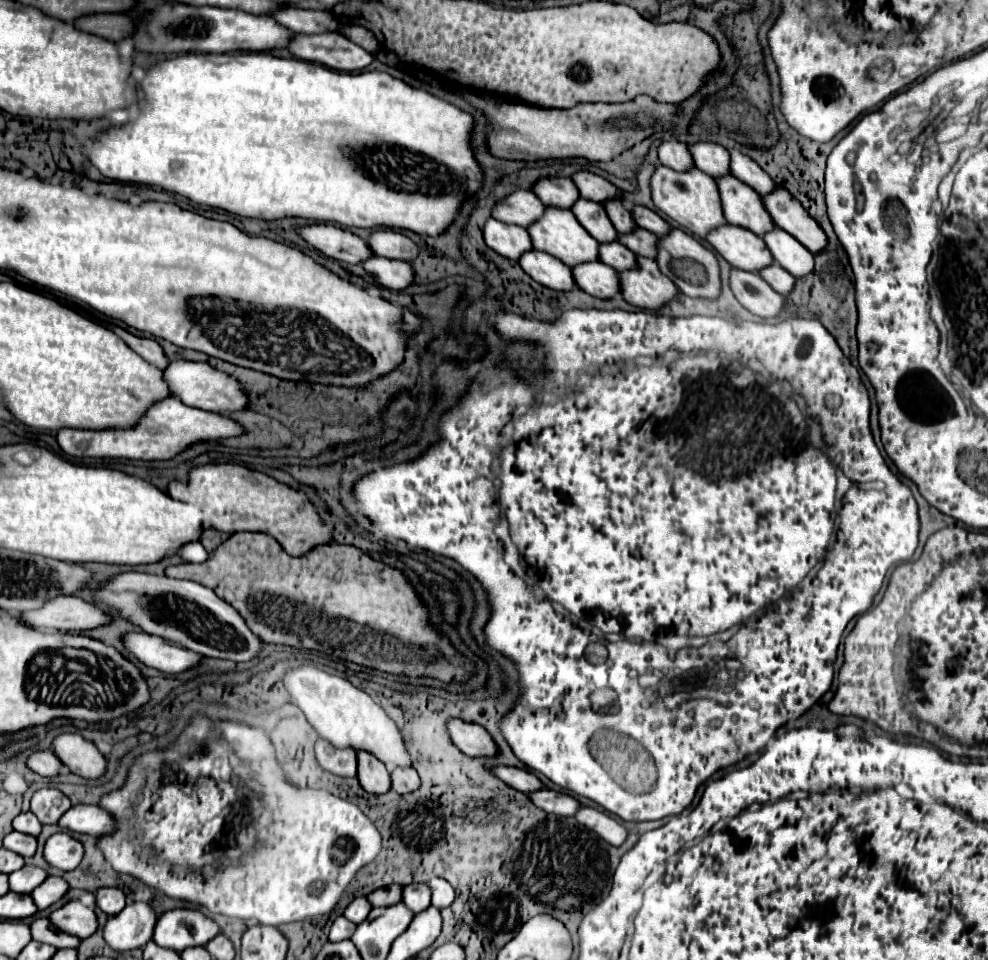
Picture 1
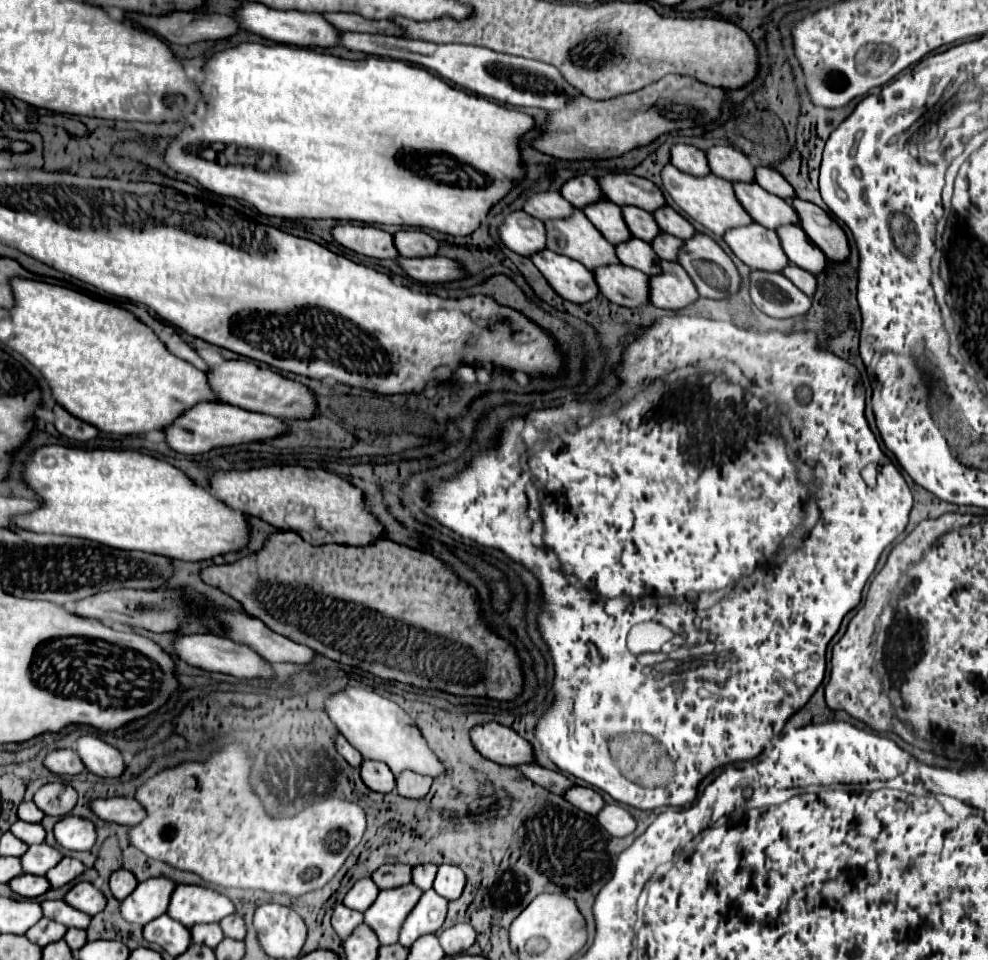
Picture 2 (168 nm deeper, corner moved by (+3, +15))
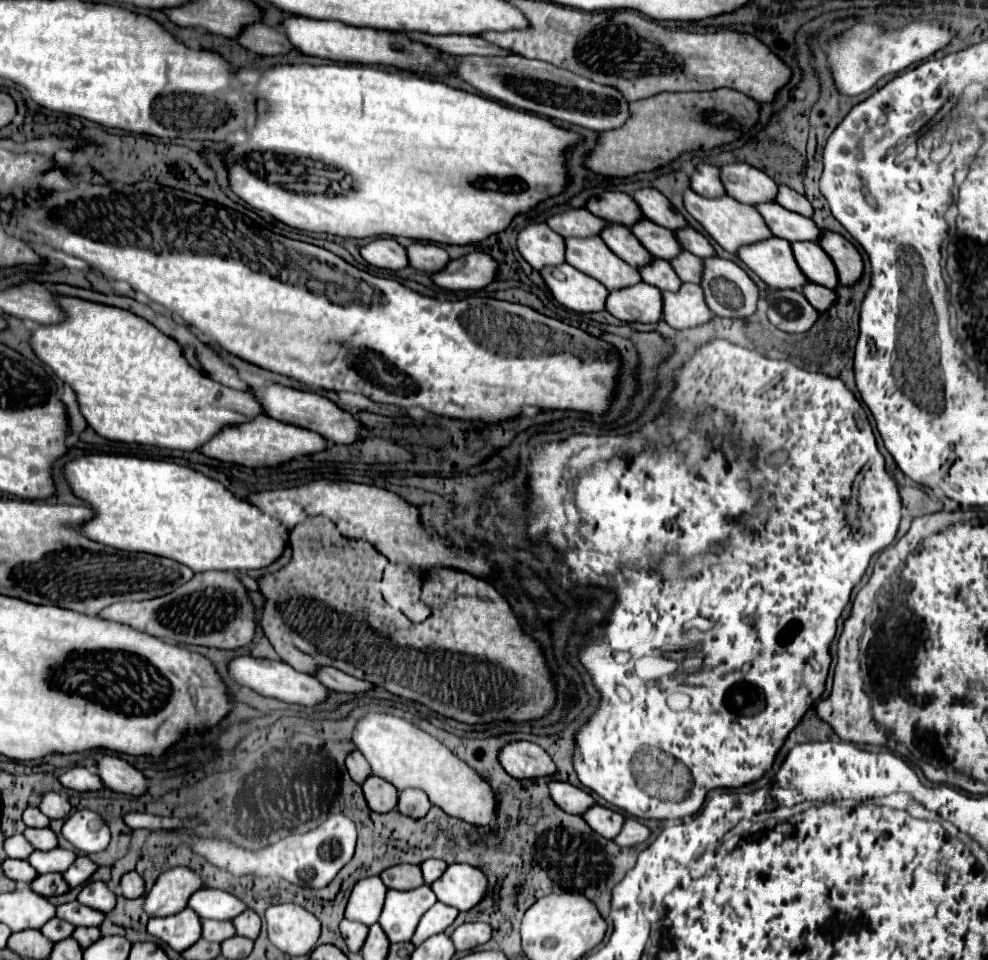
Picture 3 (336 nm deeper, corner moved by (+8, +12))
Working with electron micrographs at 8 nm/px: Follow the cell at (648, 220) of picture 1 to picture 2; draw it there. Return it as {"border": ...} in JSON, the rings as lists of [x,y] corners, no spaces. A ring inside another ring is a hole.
{"border":[[[663,207],[663,211],[659,211],[659,213],[655,211],[653,215],[655,215],[659,227],[669,235],[675,235],[683,241],[689,239],[691,235],[695,235],[695,227],[685,217],[681,217],[677,211],[673,211],[671,207]]]}

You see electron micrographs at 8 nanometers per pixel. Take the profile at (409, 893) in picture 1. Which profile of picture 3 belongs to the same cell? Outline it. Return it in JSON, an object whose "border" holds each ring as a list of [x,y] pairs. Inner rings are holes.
{"border":[[[424,860],[422,864],[420,864],[420,868],[422,868],[422,878],[424,878],[424,884],[432,884],[434,880],[438,880],[438,876],[444,872],[444,868],[446,868],[446,864],[442,862],[442,860]]]}

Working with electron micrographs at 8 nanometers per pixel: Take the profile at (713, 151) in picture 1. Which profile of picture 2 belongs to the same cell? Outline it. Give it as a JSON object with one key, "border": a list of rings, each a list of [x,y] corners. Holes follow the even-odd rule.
{"border":[[[729,145],[711,147],[707,151],[707,159],[713,175],[731,183],[737,183],[737,181],[755,183],[755,167],[739,149]]]}

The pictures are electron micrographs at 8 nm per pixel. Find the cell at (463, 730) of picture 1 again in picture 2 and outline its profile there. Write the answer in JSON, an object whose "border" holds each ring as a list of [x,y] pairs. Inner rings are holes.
{"border":[[[499,723],[477,725],[475,729],[471,729],[471,741],[481,755],[499,765],[519,767],[535,763],[531,743],[505,725]]]}

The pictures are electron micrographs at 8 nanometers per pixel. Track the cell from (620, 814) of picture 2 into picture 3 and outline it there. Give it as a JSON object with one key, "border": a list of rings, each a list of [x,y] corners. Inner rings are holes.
{"border":[[[628,816],[624,820],[624,824],[622,824],[620,834],[614,838],[614,842],[620,844],[620,846],[634,846],[634,844],[644,842],[648,838],[648,834],[650,834],[650,830],[640,820],[636,820],[633,816]]]}

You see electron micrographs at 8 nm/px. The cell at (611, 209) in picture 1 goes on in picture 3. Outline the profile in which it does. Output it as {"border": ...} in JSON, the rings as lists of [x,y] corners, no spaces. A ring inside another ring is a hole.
{"border":[[[640,218],[638,222],[634,222],[630,226],[632,234],[640,240],[640,244],[644,248],[648,248],[648,252],[656,258],[664,258],[664,260],[672,260],[672,256],[676,256],[680,248],[680,244],[676,242],[672,230],[662,228],[654,222],[650,222],[648,218]]]}

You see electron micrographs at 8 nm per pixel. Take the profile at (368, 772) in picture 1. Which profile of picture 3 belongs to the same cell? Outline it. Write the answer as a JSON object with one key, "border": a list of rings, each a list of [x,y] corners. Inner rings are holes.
{"border":[[[368,776],[362,782],[362,790],[364,790],[364,796],[366,796],[368,806],[374,812],[388,812],[398,802],[396,788],[390,782],[386,782],[386,780],[378,778],[378,776]]]}

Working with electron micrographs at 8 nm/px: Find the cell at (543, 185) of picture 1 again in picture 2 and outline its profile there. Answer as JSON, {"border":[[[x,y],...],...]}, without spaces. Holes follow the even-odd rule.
{"border":[[[579,175],[567,181],[561,187],[561,195],[577,209],[585,209],[585,205],[593,205],[593,201],[603,201],[605,193],[599,183],[589,175]]]}

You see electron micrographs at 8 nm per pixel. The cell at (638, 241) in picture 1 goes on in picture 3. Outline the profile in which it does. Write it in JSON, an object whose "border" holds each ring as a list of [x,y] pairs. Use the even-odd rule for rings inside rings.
{"border":[[[682,250],[676,258],[670,260],[670,266],[678,274],[682,282],[700,282],[700,270],[702,270],[702,260],[686,250]]]}

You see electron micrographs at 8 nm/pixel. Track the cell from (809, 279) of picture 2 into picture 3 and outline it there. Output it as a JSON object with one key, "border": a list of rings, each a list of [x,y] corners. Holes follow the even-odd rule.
{"border":[[[806,282],[802,286],[802,294],[808,298],[808,302],[812,302],[814,308],[818,308],[818,312],[822,312],[824,308],[828,308],[828,304],[832,302],[832,290],[830,288],[824,288],[820,284]]]}

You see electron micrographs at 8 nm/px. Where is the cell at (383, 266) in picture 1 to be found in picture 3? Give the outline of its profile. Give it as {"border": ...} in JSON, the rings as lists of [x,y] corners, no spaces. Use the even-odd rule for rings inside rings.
{"border":[[[472,252],[458,260],[450,260],[440,272],[428,274],[430,280],[444,290],[480,290],[494,280],[498,264],[482,252]]]}

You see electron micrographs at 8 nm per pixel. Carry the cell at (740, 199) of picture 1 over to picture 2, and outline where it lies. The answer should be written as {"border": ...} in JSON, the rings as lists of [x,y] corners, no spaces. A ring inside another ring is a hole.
{"border":[[[735,183],[733,187],[745,211],[763,227],[779,229],[781,225],[797,225],[797,213],[793,213],[785,199],[767,193],[757,183]]]}

